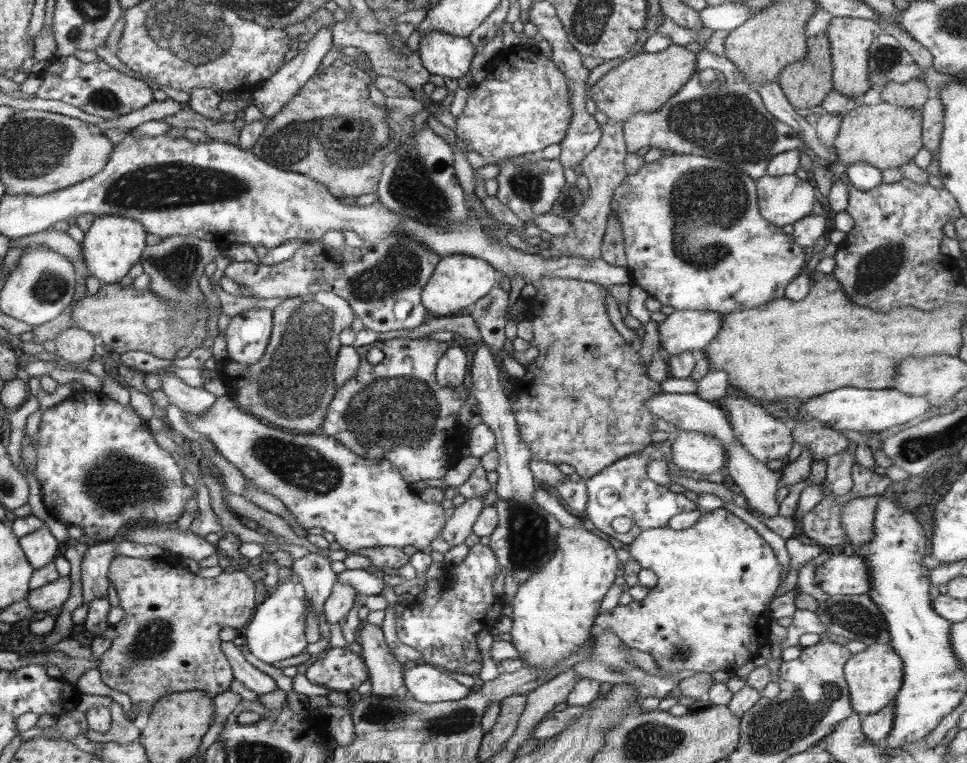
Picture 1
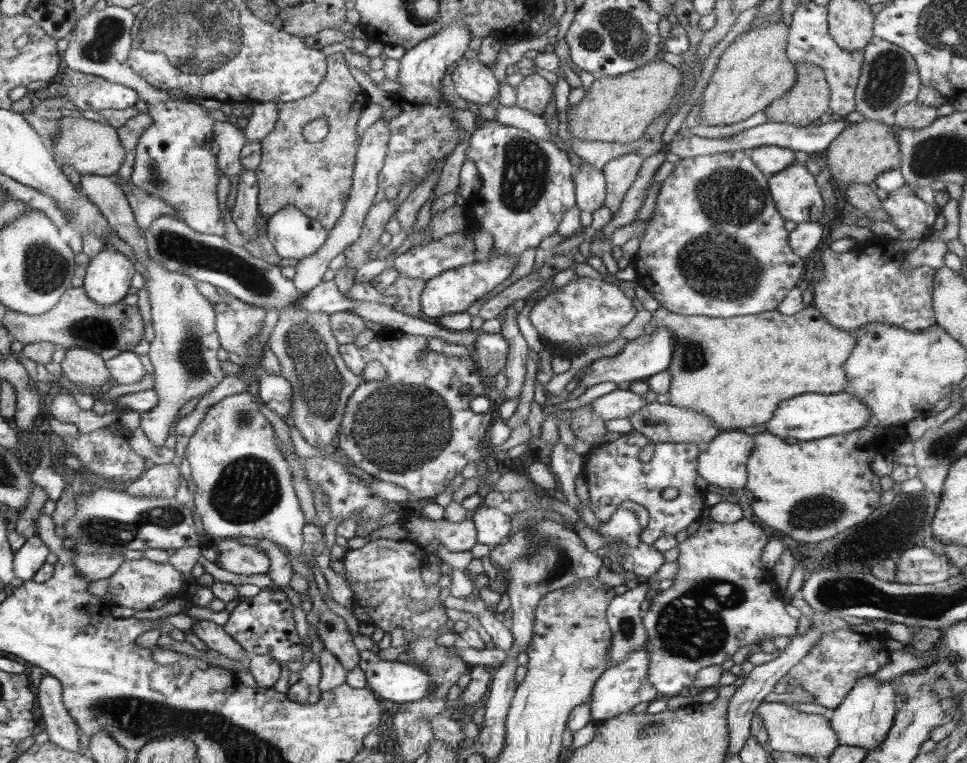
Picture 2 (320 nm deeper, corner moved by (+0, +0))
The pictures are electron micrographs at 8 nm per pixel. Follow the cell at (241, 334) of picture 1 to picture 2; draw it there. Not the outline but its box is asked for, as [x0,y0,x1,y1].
[258,367,293,418]

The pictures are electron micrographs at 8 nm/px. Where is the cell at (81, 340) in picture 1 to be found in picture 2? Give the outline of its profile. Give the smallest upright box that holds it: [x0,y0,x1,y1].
[60,348,112,394]

